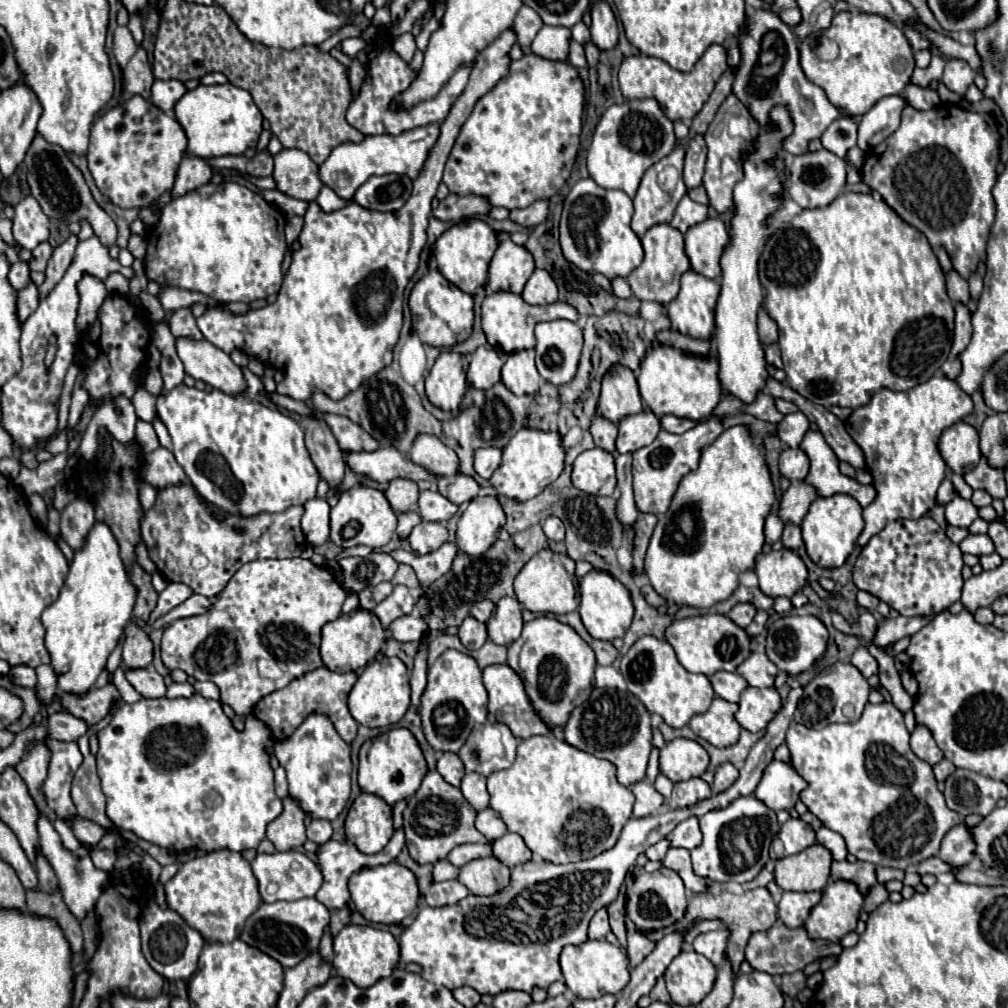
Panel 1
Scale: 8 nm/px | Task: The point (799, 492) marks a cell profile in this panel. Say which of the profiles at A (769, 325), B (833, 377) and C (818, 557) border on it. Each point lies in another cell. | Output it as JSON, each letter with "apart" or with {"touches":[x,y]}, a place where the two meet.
{"A":"apart","B":"apart","C":{"touches":[808,509]}}

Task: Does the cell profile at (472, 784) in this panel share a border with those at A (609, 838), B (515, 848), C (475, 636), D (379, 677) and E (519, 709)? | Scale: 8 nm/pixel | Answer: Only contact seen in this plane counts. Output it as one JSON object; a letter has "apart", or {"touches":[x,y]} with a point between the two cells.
{"A":{"touches":[487,791]},"B":"apart","C":"apart","D":"apart","E":"apart"}

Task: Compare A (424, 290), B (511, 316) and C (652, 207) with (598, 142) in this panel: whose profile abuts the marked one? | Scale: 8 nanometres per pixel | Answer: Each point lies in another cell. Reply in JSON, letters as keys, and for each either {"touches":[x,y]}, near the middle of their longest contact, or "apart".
{"A":"apart","B":"apart","C":{"touches":[651,166]}}

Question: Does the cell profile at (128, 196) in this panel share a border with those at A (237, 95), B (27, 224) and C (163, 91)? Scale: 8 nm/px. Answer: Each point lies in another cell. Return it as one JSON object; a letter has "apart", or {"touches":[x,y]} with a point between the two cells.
{"A":{"touches":[182,130]},"B":"apart","C":{"touches":[158,108]}}

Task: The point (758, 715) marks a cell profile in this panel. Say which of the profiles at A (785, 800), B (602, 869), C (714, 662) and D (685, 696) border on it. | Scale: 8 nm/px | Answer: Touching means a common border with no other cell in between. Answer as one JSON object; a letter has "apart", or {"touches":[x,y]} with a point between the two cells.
{"A":"apart","B":{"touches":[773,718]},"C":"apart","D":"apart"}

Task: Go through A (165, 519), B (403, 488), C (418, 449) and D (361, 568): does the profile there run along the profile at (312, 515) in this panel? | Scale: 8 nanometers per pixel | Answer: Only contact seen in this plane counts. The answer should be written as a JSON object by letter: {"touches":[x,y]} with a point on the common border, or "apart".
{"A":{"touches":[300,525]},"B":"apart","C":"apart","D":"apart"}

